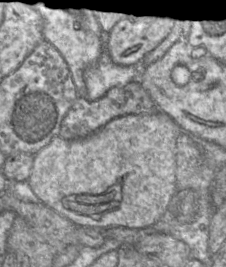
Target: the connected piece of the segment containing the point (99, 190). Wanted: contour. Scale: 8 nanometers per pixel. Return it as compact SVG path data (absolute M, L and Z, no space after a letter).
M158 111L153 114L128 114L117 117L103 126L101 129L88 136L68 140L60 136L54 137L51 142L34 154L34 162L30 176L27 180L31 189L42 203L63 215L78 226L89 226L105 229L113 226L127 228L144 228L158 222L167 211L171 199L177 192L176 187L176 140L183 130L166 113Z

